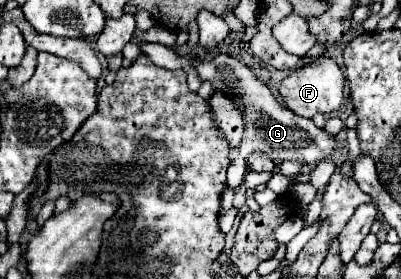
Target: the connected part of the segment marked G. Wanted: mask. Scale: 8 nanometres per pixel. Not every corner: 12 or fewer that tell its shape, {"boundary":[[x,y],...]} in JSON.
{"boundary":[[239,58],[195,60],[201,82],[233,96],[241,160],[349,156],[313,120],[289,112]]}

